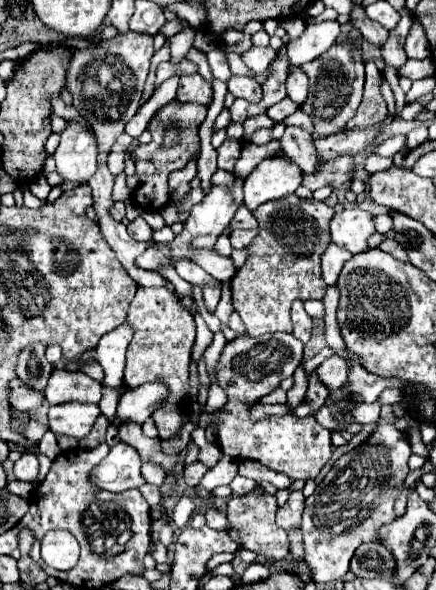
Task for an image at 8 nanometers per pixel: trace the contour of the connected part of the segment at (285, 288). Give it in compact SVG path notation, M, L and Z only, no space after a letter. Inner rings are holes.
M285 195L283 199L267 201L259 207L259 211L253 211L257 223L259 223L259 235L247 245L247 261L245 265L235 273L231 283L231 303L233 309L241 315L243 323L247 325L247 333L251 337L259 337L263 333L275 333L285 331L291 333L291 317L289 309L295 299L322 300L327 291L327 285L321 277L321 255L327 249L327 243L331 243L329 237L329 221L335 215L331 207L327 207L323 201L315 199L299 199L297 195Z

